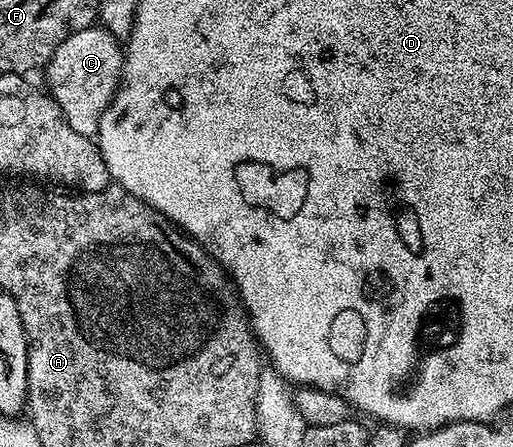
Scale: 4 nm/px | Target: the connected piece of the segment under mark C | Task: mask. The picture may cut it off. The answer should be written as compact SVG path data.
M94 24L85 30L75 32L55 48L55 56L51 56L48 66L44 67L45 82L49 85L47 94L50 99L61 110L61 115L83 136L93 138L99 128L99 120L103 112L111 104L111 100L117 95L117 87L121 85L125 73L125 50L122 43L118 41L111 31Z

